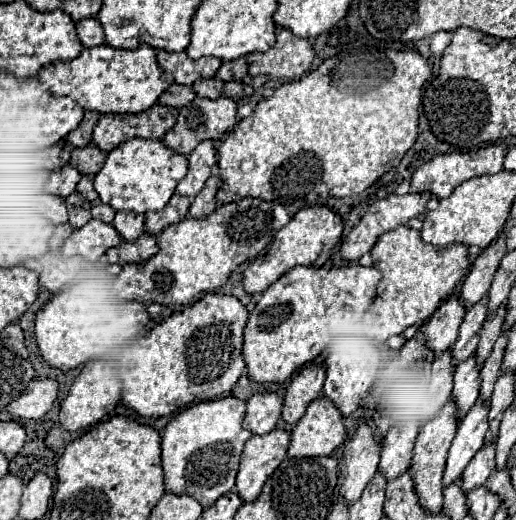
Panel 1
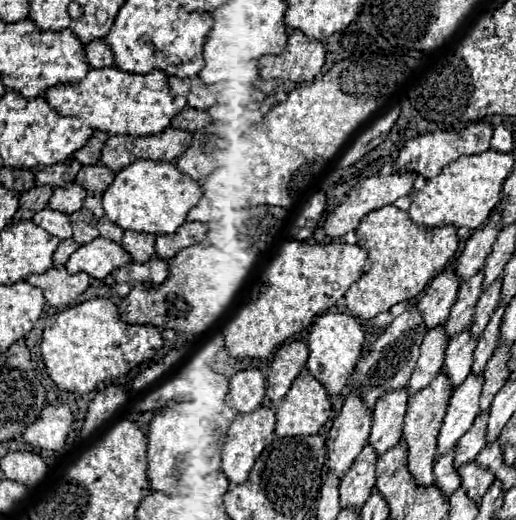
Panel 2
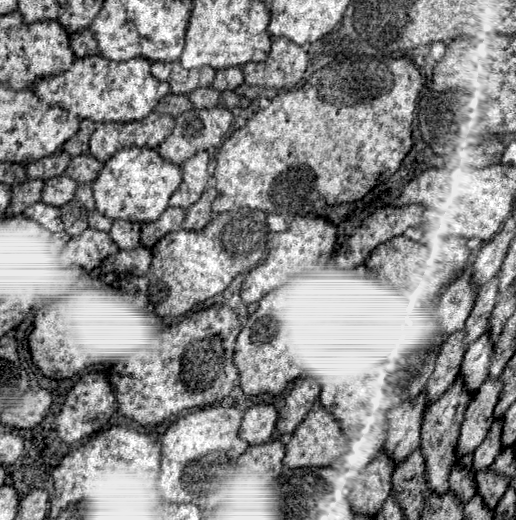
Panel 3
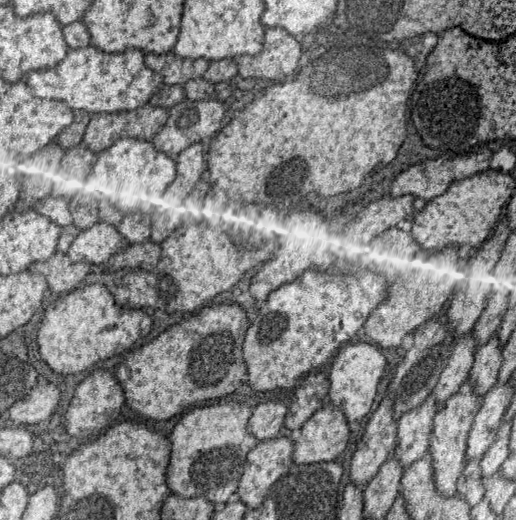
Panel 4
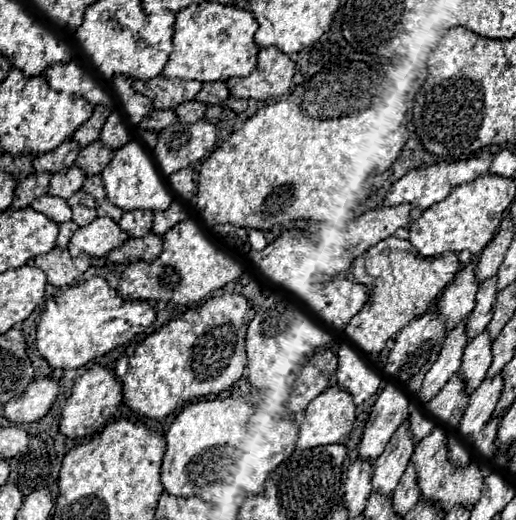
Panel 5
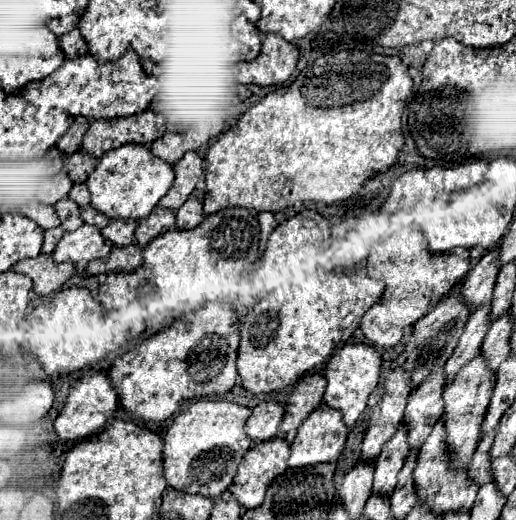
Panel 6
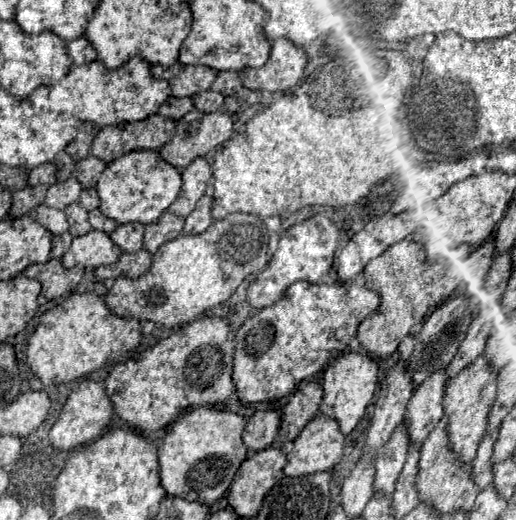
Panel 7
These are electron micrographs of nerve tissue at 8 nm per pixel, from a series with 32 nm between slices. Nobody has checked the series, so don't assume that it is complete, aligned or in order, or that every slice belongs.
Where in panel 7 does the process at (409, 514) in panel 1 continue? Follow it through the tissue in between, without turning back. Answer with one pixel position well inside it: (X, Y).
(443, 479)

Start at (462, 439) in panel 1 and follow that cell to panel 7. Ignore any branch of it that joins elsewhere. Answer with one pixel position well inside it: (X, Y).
(515, 378)

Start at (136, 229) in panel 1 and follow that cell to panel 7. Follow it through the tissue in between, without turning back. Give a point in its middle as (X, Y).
(129, 237)

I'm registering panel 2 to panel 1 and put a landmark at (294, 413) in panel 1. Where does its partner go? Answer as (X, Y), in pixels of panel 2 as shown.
(279, 389)

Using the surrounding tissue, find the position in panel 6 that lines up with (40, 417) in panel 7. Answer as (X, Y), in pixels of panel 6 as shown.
(42, 409)

